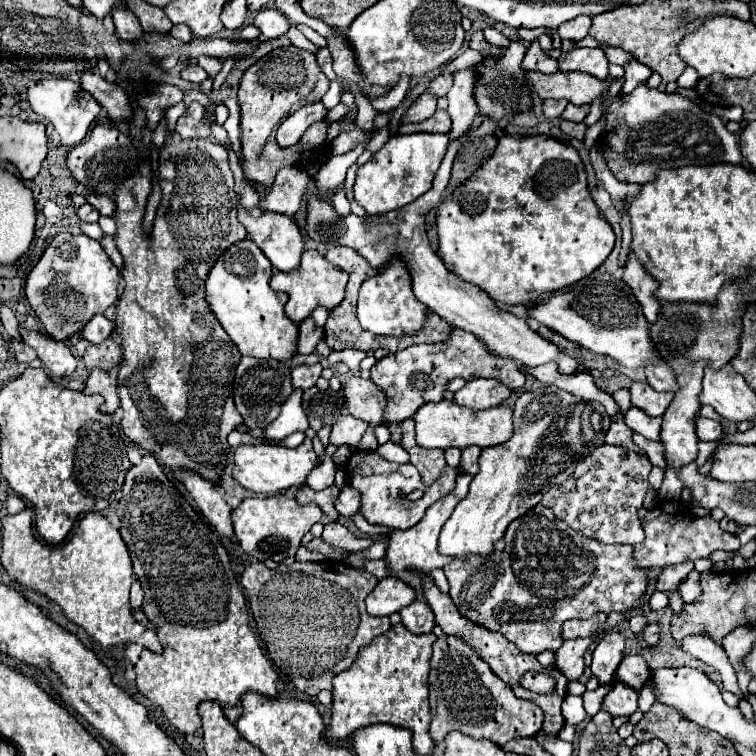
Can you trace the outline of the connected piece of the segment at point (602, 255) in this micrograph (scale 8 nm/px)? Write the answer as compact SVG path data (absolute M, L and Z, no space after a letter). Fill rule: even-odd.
M504 134L492 158L460 184L452 198L438 206L436 224L440 258L446 268L502 304L528 304L536 302L540 294L566 288L594 272L614 248L614 232L606 218L600 218L600 210L588 192L578 152L570 144L544 134Z

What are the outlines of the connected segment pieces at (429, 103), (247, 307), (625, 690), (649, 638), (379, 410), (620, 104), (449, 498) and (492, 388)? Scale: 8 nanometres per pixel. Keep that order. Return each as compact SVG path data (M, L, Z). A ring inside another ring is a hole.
M422 94L418 100L412 102L412 106L406 110L406 114L402 116L402 124L408 124L408 122L422 122L426 118L430 118L436 110L436 96L432 94Z
M250 238L240 240L236 246L230 246L208 272L206 302L242 356L288 360L296 352L298 328L284 314L288 296L272 290L270 278L272 264L264 252L260 252Z
M616 682L614 690L604 696L602 708L608 710L608 714L616 716L632 716L638 710L638 692L630 686Z
M652 622L652 624L648 624L648 626L644 628L642 638L644 638L644 642L646 642L648 646L654 646L654 644L660 640L660 632L662 632L662 624L660 624L660 622Z
M352 376L344 384L344 398L348 412L372 426L384 424L384 392L372 380L364 380L360 376Z
M646 84L636 86L630 94L618 94L608 106L600 146L608 168L620 182L648 184L656 180L658 170L688 164L742 164L738 136L728 132L718 116L702 112L698 104L680 94L652 90Z
M458 472L456 476L456 486L450 494L446 494L444 498L440 498L432 508L426 510L422 522L418 522L416 526L408 528L408 530L392 530L390 536L388 536L388 550L386 550L386 562L390 566L392 572L422 572L422 574L430 574L432 570L436 568L444 568L452 558L446 558L446 556L440 556L438 554L438 534L444 526L444 522L450 518L450 514L454 512L456 504L464 498L464 494L468 492L468 484L472 482L472 476L470 474L464 474L464 472Z
M476 378L466 382L466 386L456 392L454 402L472 410L486 410L492 406L500 406L508 396L510 390L502 382Z

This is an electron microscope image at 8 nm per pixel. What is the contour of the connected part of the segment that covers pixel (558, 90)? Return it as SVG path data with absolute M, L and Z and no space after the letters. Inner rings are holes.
M528 72L528 80L534 84L540 98L566 98L576 106L590 104L610 88L610 80L592 78L592 74L584 72Z

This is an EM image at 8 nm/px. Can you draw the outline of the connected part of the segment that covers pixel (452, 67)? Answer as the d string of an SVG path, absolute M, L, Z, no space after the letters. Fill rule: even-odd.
M467 48L460 56L452 61L446 68L446 72L455 72L456 70L462 70L471 68L481 62L483 54L479 51Z

